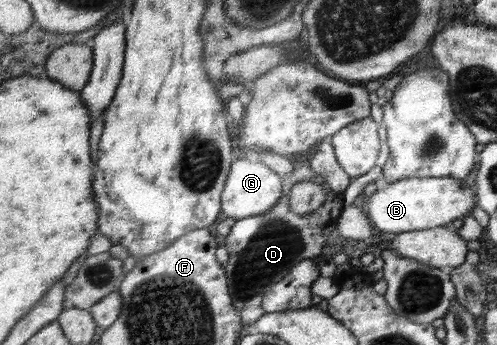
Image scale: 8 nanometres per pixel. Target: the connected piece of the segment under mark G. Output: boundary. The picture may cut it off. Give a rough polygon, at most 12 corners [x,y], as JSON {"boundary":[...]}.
{"boundary":[[247,157],[233,163],[222,194],[225,217],[267,213],[283,177]]}

